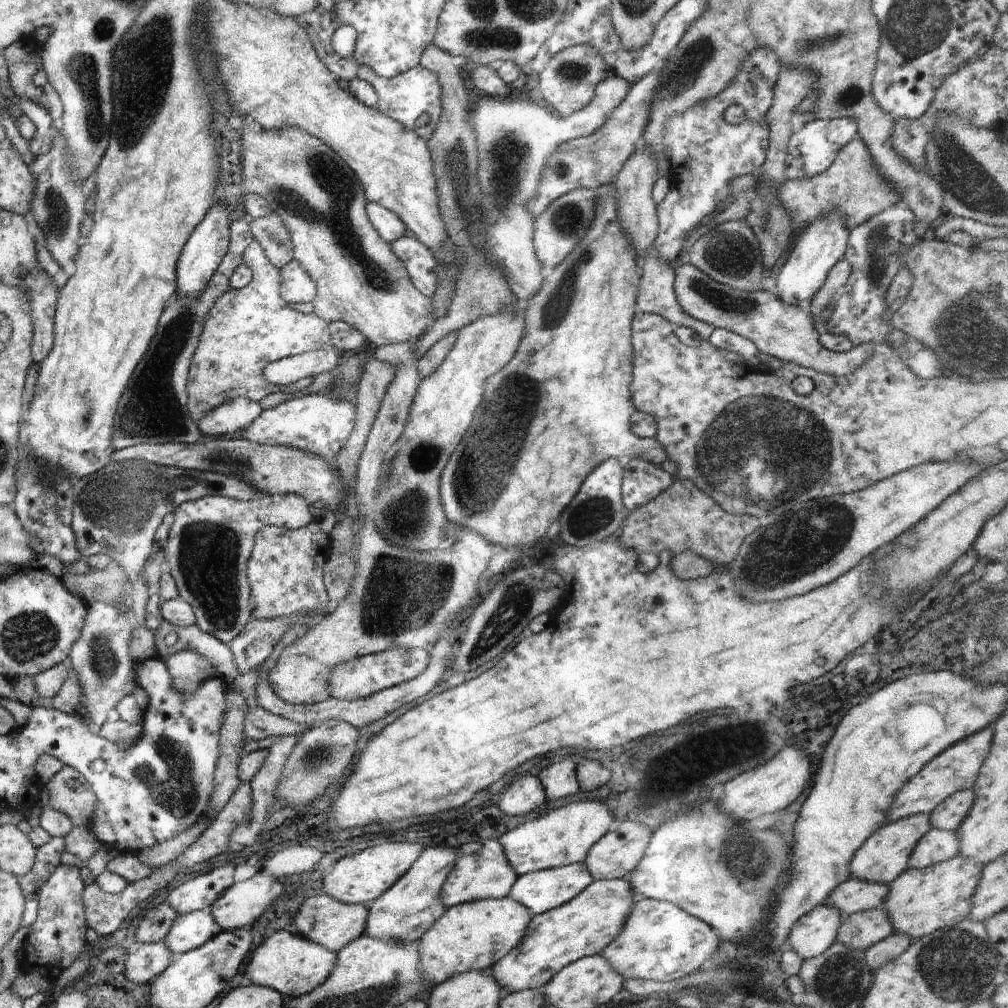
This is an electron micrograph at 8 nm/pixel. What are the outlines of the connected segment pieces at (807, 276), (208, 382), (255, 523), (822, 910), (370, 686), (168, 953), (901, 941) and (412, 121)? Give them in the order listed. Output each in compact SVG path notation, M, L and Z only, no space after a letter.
M834 211L808 225L796 241L796 246L782 266L776 281L771 284L777 296L787 305L799 306L804 300L811 301L828 278L830 269L844 258L848 237L849 230L841 216Z
M253 240L243 252L243 262L253 272L253 279L244 288L228 289L209 310L187 380L187 407L197 423L223 401L244 397L256 402L271 392L296 394L312 384L313 377L304 377L283 388L264 378L263 368L282 357L315 351L329 343L328 323L317 314L294 310L280 294L279 269L264 254L260 243Z
M258 492L250 500L241 501L220 495L203 496L195 501L186 501L173 510L174 522L169 530L168 544L162 554L171 566L171 575L179 596L194 611L195 624L205 633L215 636L225 645L238 636L252 618L251 588L247 579L247 562L250 558L256 533L264 525L276 525L299 529L312 522L308 503L294 493L279 495Z
M826 904L818 905L796 921L787 942L803 960L821 955L836 942L838 927L843 920L839 910Z
M402 647L366 655L361 659L335 666L324 687L328 687L330 697L334 699L353 701L416 678L426 670L429 656L427 649L405 649Z
M142 943L142 946L128 955L124 976L136 984L152 984L166 970L175 958L167 943Z
M893 932L888 938L865 950L865 961L872 973L900 956L912 942L908 935Z
M359 65L357 77L375 88L378 97L376 108L382 114L400 122L407 131L414 131L422 140L427 141L432 136L443 111L442 87L434 72L418 66L387 79L378 76L369 66Z

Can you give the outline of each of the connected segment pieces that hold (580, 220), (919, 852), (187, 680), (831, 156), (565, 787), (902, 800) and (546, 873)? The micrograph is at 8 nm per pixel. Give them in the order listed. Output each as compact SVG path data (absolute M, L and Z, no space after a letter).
M587 188L567 192L553 200L547 205L546 210L535 218L533 247L541 262L541 271L544 277L549 275L552 269L556 268L577 247L579 240L591 226L591 222L597 214L599 194L600 190Z
M931 828L916 843L908 866L923 869L947 861L959 854L957 831Z
M178 651L164 661L173 687L186 695L196 692L204 681L220 677L208 659L194 651Z
M814 118L806 122L800 130L791 134L789 143L787 144L785 160L785 175L787 180L813 177L824 172L834 162L839 150L854 139L856 134L857 122L853 118Z
M577 757L572 760L560 760L560 762L553 759L547 767L542 766L537 777L544 787L548 800L566 798L580 792L575 771L576 759Z
M986 727L973 735L963 738L922 767L910 780L903 784L885 816L885 822L891 823L912 815L931 812L951 794L964 789L972 789L975 785L980 767L991 749L993 732Z
M586 864L562 865L558 868L542 869L517 876L516 882L510 889L509 897L523 904L531 912L532 916L539 915L566 904L577 894L580 894L592 881L593 878L587 871Z

